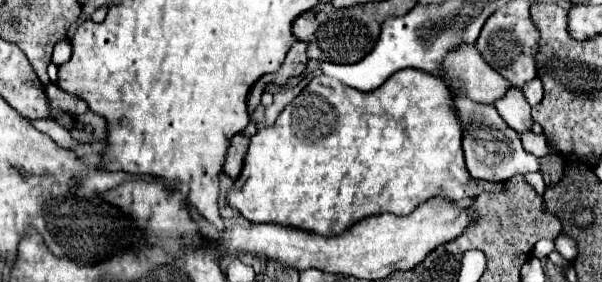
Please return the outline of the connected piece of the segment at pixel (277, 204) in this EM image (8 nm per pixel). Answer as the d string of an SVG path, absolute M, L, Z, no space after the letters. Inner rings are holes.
M403 69L393 73L379 89L363 93L357 91L353 87L343 85L341 81L329 77L329 75L317 75L311 79L311 83L295 97L293 103L289 103L285 107L285 111L277 117L277 121L271 127L259 129L249 143L249 153L245 157L245 165L241 175L235 179L231 191L227 193L227 205L237 209L247 221L251 223L277 223L277 225L285 225L285 227L295 227L301 231L309 231L309 233L317 233L323 237L333 235L341 235L343 231L347 231L351 225L355 225L361 219L367 219L371 215L381 215L381 213L393 213L393 215L409 215L417 205L425 203L431 197L447 197L451 201L461 201L461 199L475 199L477 195L485 193L485 191L493 191L499 193L505 189L505 183L489 183L489 181L477 181L469 175L465 161L463 161L463 151L461 151L461 125L457 123L457 115L453 111L451 99L449 99L449 91L447 85L437 79L435 75L417 71L417 69Z

